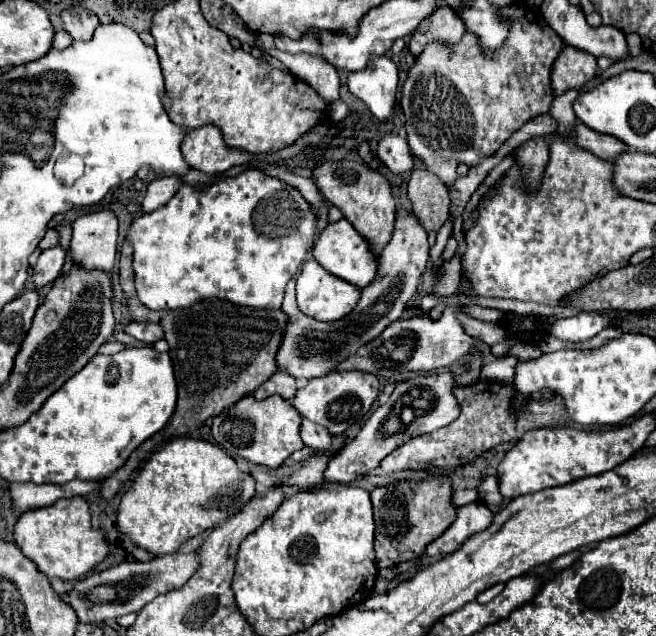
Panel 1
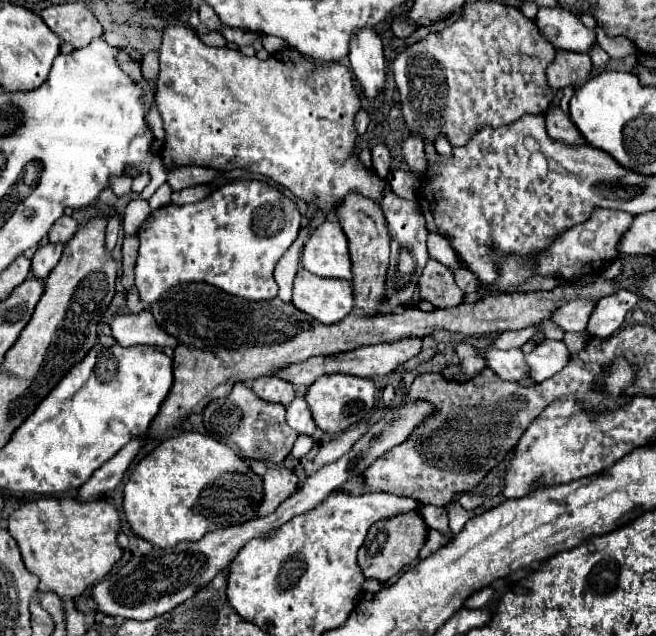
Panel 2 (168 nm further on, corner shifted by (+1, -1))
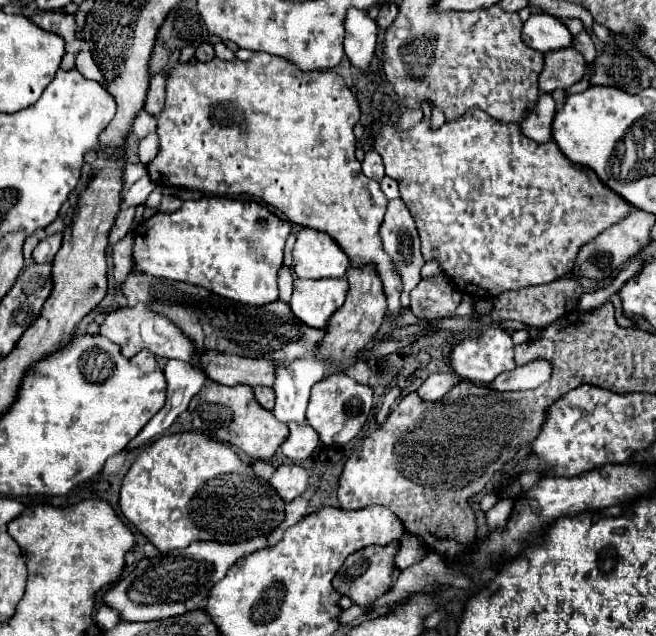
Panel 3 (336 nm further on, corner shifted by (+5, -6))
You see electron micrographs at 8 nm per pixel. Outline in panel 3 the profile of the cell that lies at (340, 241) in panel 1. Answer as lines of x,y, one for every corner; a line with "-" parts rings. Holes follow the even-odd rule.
303,228
293,250
293,270
299,278
343,278
349,256
321,230

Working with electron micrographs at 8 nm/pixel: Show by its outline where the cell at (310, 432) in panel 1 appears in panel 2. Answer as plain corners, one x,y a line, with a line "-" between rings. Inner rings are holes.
297,391
297,397
295,401
291,401
287,407
287,425
293,427
297,433
305,433
305,435
313,435
315,433
315,423
311,419
311,411
307,407
307,401
305,401
305,391

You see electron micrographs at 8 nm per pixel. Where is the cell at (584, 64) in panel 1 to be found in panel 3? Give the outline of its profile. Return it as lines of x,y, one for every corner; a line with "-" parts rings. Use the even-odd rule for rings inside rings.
575,48
555,50
545,54
545,66
539,74
541,94
551,94
557,88
569,88
585,76
587,64

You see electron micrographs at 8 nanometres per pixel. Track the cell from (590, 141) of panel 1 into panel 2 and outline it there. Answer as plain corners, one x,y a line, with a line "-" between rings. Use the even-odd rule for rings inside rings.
559,105
549,107
549,111
545,113
545,125
547,125
547,135
557,141
563,141
569,145
583,145
585,143
583,137
579,135
579,131
573,127
569,115
563,113
559,109

